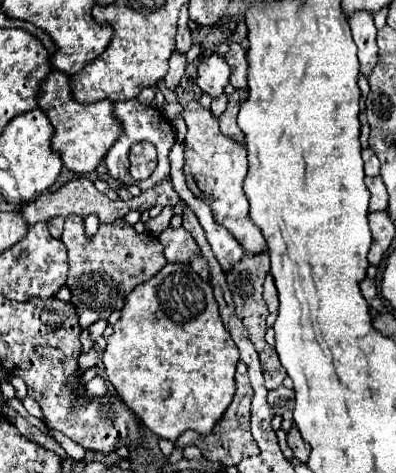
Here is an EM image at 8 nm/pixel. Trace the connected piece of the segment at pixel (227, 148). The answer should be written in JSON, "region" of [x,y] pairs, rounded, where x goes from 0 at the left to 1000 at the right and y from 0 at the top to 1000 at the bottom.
{"region":[[[482,214],[467,226],[462,252],[472,260],[467,353],[462,353],[472,395],[533,438],[543,467],[563,476],[573,488],[583,488],[583,497],[604,510],[619,535],[674,531],[659,488],[629,463],[629,433],[614,408],[614,374],[624,370],[619,311],[573,294],[553,277],[548,247],[538,247],[538,239],[528,230],[513,230],[497,214]]]}

